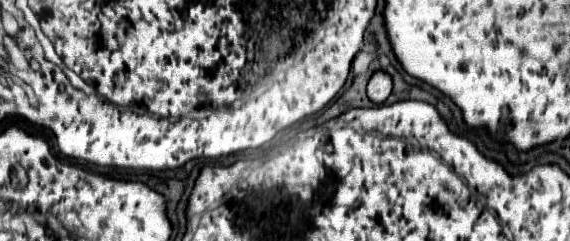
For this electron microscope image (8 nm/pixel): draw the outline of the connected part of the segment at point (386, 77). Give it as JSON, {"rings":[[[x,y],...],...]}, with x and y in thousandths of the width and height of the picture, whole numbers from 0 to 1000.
{"rings":[[[660,290],[646,340],[646,407],[656,432],[670,432],[688,382],[688,315],[674,290]]]}

